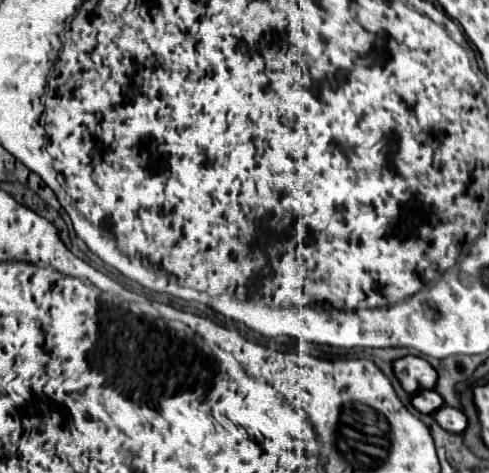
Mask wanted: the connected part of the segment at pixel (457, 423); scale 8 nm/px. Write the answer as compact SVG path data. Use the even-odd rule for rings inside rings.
M451 406L439 408L439 412L435 412L435 418L449 432L457 432L459 434L459 432L463 432L467 428L465 414L461 410L457 410L457 408L451 408Z

